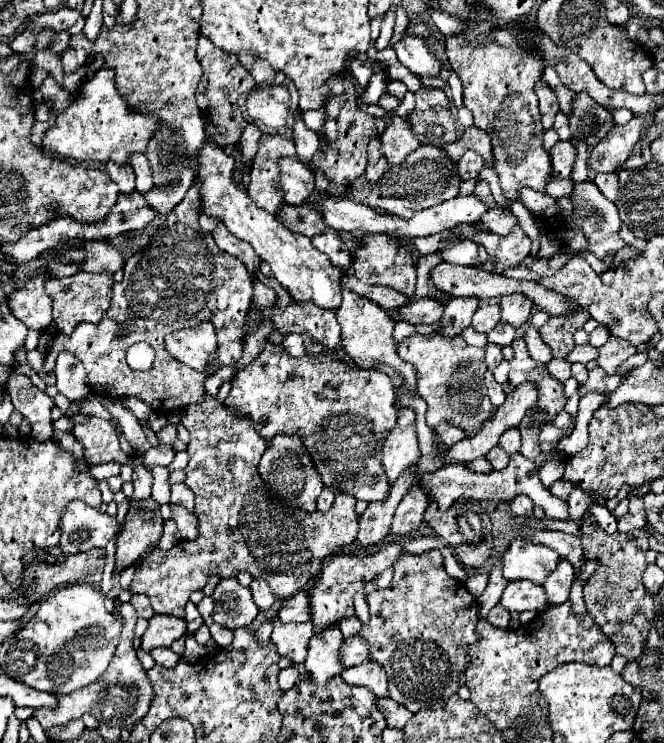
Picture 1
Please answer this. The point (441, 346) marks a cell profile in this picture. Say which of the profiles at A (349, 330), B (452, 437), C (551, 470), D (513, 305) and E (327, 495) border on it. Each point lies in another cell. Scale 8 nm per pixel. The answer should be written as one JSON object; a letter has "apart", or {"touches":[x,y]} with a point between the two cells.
{"A":{"touches":[409,364]},"B":{"touches":[453,424]},"C":"apart","D":"apart","E":"apart"}

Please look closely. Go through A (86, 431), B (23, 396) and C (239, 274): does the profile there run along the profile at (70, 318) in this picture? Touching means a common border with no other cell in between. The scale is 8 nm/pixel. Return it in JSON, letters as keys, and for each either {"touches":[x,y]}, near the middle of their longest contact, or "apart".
{"A":"apart","B":"apart","C":{"touches":[87,321]}}

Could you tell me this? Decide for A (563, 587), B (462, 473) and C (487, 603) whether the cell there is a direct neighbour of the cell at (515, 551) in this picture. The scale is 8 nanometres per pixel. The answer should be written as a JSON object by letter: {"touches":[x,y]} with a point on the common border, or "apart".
{"A":{"touches":[553,571]},"B":"apart","C":{"touches":[502,572]}}

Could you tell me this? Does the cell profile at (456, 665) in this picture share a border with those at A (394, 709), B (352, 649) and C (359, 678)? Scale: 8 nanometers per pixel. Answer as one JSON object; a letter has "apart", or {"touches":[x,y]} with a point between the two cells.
{"A":{"touches":[399,703]},"B":{"touches":[368,645]},"C":{"touches":[384,673]}}

